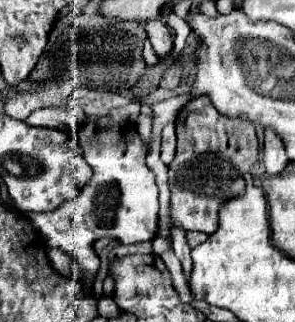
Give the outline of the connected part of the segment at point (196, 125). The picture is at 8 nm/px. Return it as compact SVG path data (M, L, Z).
M207 97L189 101L177 115L177 155L169 165L169 189L171 189L171 219L185 231L203 231L207 235L219 229L219 209L233 197L243 195L245 175L259 161L259 141L255 127L249 121L231 121L223 117Z

